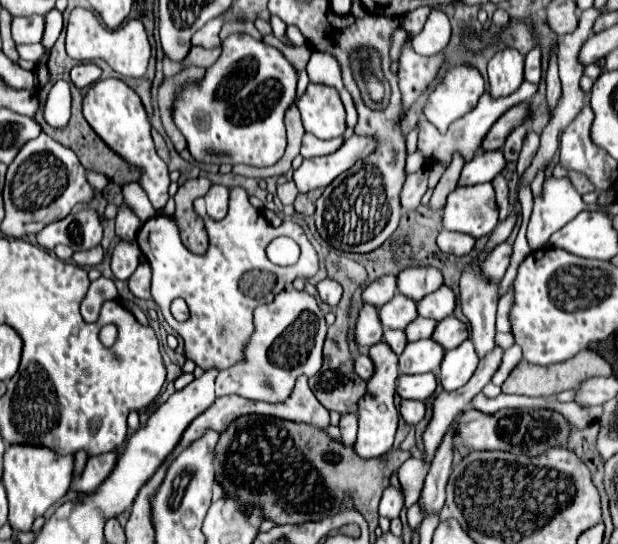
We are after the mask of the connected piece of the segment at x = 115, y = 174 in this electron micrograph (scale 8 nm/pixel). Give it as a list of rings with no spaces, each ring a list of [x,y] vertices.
[[[71,86],[71,120],[69,120],[69,124],[67,124],[65,128],[47,130],[47,134],[49,134],[51,138],[55,138],[57,142],[61,142],[61,144],[65,144],[65,146],[69,146],[69,148],[73,148],[73,150],[77,152],[77,156],[79,156],[83,168],[105,174],[105,176],[107,176],[111,182],[115,182],[117,186],[125,186],[125,184],[129,184],[129,182],[135,182],[135,178],[137,178],[139,174],[137,174],[135,170],[127,168],[127,164],[125,164],[115,152],[111,152],[111,150],[105,146],[105,142],[91,130],[91,126],[87,124],[87,120],[85,120],[83,114],[81,114],[81,102],[83,102],[83,90]]]

